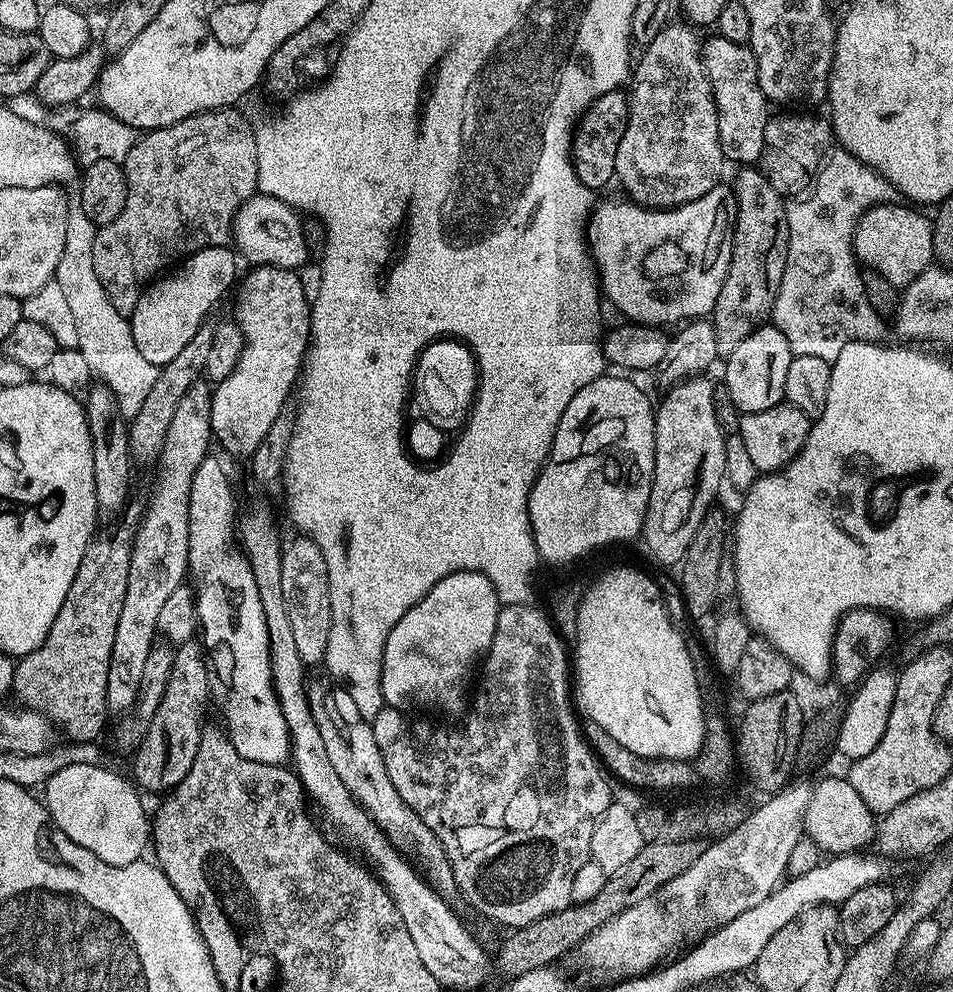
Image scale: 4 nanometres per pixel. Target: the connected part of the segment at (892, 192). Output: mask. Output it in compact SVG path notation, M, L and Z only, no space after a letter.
M843 146L829 147L812 181L801 193L787 197L786 221L789 227L788 257L781 285L771 312L771 323L790 342L793 356L822 358L829 362L836 360L850 342L859 340L879 341L881 313L867 300L863 289L862 268L853 248L853 236L859 218L868 208L878 204L890 204L897 199L896 187L881 172L875 172L854 153Z

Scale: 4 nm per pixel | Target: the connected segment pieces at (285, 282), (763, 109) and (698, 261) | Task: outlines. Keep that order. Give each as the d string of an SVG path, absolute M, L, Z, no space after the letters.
M261 264L251 269L240 288L240 297L236 300L235 323L244 335L244 349L235 370L224 381L215 385L212 394L210 422L215 443L221 444L232 456L251 458L266 438L276 420L285 414L284 403L288 395L293 395L302 369L306 364L306 353L310 348L310 296L304 293L304 284L297 273L290 268L276 268L273 264Z
M719 34L705 39L702 44L704 57L704 69L708 72L708 79L712 81L712 91L716 93L716 110L718 116L718 138L721 142L721 150L724 159L736 163L736 166L752 166L756 159L766 152L764 139L766 138L766 126L770 117L770 101L762 94L762 86L758 82L758 66L751 47L743 44L735 44Z
M717 186L717 187L714 187L712 190L710 190L710 192L706 194L704 197L700 197L696 201L692 201L689 204L678 205L676 208L661 208L659 210L652 207L641 206L628 198L623 198L623 199L624 200L604 200L601 202L601 204L599 201L599 203L597 203L595 207L593 207L586 221L586 247L590 253L590 259L596 269L596 275L598 277L598 283L600 285L600 290L601 290L603 299L607 301L607 303L609 300L609 302L612 303L613 306L616 307L617 310L620 311L622 315L624 315L621 317L623 317L625 321L628 321L634 324L647 324L649 326L665 326L664 324L677 323L676 325L679 325L681 321L687 322L690 320L695 320L697 318L707 317L709 313L713 311L715 303L718 302L719 291L722 290L723 280L726 278L728 267L731 264L733 228L736 222L736 195L733 192L733 189L728 186L726 186L726 188L724 188L724 186Z

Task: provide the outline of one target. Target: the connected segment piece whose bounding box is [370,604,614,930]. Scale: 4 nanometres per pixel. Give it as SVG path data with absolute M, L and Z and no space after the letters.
M504 604L498 614L498 626L494 630L494 642L490 642L488 654L482 661L482 671L474 688L474 695L467 709L468 721L464 724L464 737L452 748L452 736L444 728L436 724L427 724L424 720L415 720L415 715L401 712L399 708L385 706L371 720L374 738L378 742L378 750L386 762L386 774L390 774L390 782L394 782L394 790L402 794L406 806L414 810L426 826L440 839L444 847L444 855L452 866L452 879L455 887L481 912L509 930L524 928L538 918L546 918L546 914L554 914L558 910L566 910L572 903L574 890L574 874L582 870L582 866L590 859L590 838L594 834L594 822L614 803L612 784L609 773L600 762L591 744L588 743L583 731L577 709L574 707L574 692L570 687L570 656L564 653L565 641L556 631L553 621L544 616L532 604Z

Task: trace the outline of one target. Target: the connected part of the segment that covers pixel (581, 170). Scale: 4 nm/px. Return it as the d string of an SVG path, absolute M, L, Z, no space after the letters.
M623 91L607 92L598 97L579 117L570 136L570 159L576 177L588 188L599 190L614 180L615 155L626 130L628 97Z

